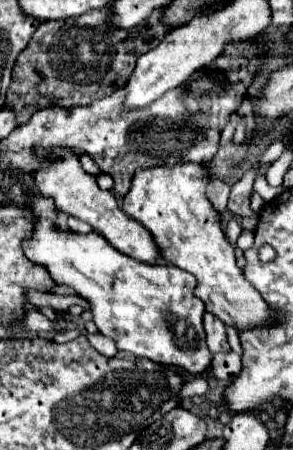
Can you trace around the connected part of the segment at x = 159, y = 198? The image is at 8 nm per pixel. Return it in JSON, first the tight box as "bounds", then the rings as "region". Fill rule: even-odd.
{"bounds":[122,163,272,329],"region":[[[178,163],[172,167],[136,169],[132,187],[122,199],[122,211],[140,221],[162,247],[162,257],[172,265],[192,273],[198,279],[196,295],[204,301],[206,311],[236,329],[272,323],[268,303],[252,289],[236,267],[232,245],[226,241],[220,213],[206,197],[208,175],[198,163]]]}

